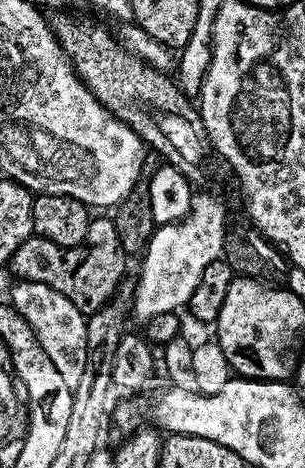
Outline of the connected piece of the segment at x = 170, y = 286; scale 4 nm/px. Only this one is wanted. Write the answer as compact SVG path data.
M201 193L195 194L190 212L179 223L155 226L150 245L140 259L142 272L134 287L133 318L135 315L142 325L146 325L157 314L177 312L180 307L185 308L205 267L212 265L212 261L223 258L222 246L227 230L225 205L216 196Z

